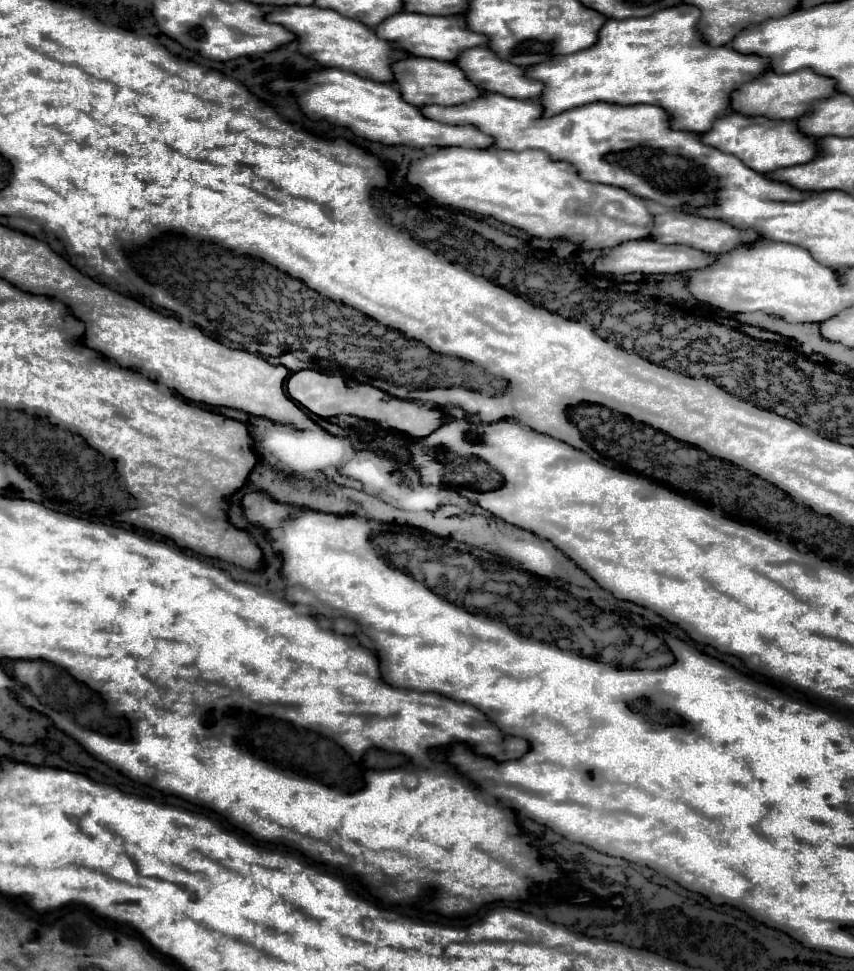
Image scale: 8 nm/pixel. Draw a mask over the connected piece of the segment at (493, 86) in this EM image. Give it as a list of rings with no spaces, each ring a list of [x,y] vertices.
[[[489,47],[463,51],[457,65],[479,89],[487,93],[501,93],[513,99],[541,99],[541,81],[529,81],[523,67],[501,61]]]

